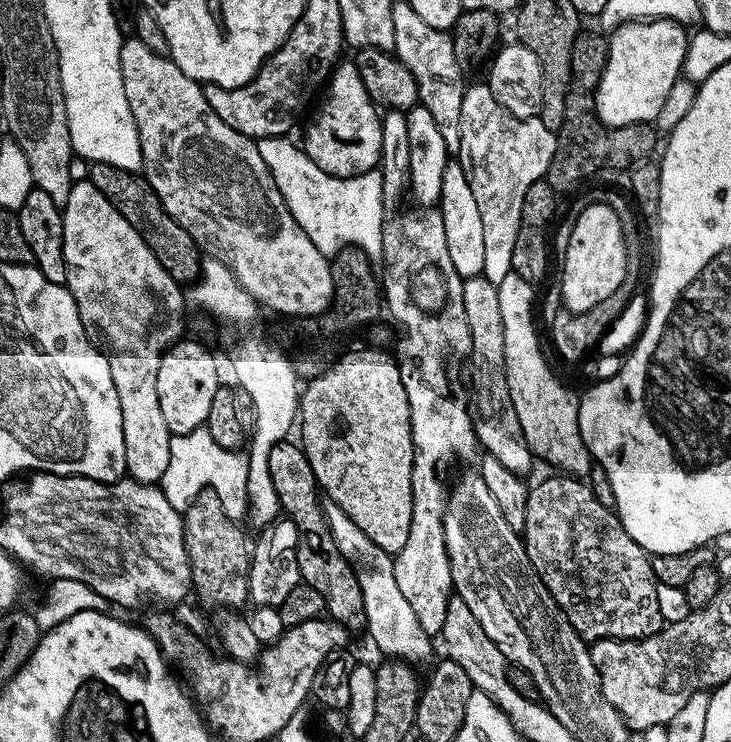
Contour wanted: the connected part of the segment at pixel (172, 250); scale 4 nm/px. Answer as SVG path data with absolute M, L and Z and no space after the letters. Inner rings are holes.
M96 162L88 169L88 179L94 186L98 186L98 190L102 190L110 206L114 206L114 210L118 210L118 214L122 214L122 218L126 218L126 222L130 222L130 226L134 226L134 230L143 235L146 246L154 254L154 258L158 258L162 270L166 270L170 278L188 286L201 275L200 245L196 244L189 232L164 209L158 194L149 186L143 175L115 168L106 162Z

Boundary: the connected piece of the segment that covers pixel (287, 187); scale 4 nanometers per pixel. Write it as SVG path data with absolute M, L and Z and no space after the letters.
M271 136L259 141L262 162L270 170L290 214L294 214L294 222L302 226L306 238L318 246L318 250L323 256L334 258L344 248L360 248L368 256L368 259L376 262L384 255L384 230L386 227L386 215L384 216L384 191L382 182L384 173L379 167L372 168L369 172L364 172L360 176L332 176L328 172L323 172L299 143L291 144L291 139L282 136Z

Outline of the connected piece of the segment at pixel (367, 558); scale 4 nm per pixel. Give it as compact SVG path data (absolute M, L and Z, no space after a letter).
M325 503L324 517L334 534L338 550L342 550L342 558L346 558L358 578L358 586L362 586L362 602L366 606L366 632L372 635L377 650L385 652L383 655L393 660L431 661L433 637L422 630L410 602L406 602L402 590L398 590L398 582L394 582L392 573L393 557L382 550L382 546L370 542L370 538L366 538L366 534L362 534L362 530L358 530L358 526L350 522L350 518L338 505Z

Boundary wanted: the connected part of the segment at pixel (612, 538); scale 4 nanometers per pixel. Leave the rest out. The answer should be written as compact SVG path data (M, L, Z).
M571 474L552 475L556 476L548 476L541 484L532 484L529 487L528 497L526 498L525 526L522 531L526 554L530 558L534 570L542 578L546 590L550 590L554 602L566 614L570 626L574 626L576 633L584 637L585 641L595 642L605 638L614 640L644 640L648 636L658 634L661 628L665 627L666 622L662 618L662 610L658 610L658 584L656 583L656 575L652 569L649 553L640 548L638 542L634 542L634 538L630 538L630 534L626 534L626 530L622 526L622 522L616 517L615 511L607 503L604 505L596 497L597 493L587 482Z

